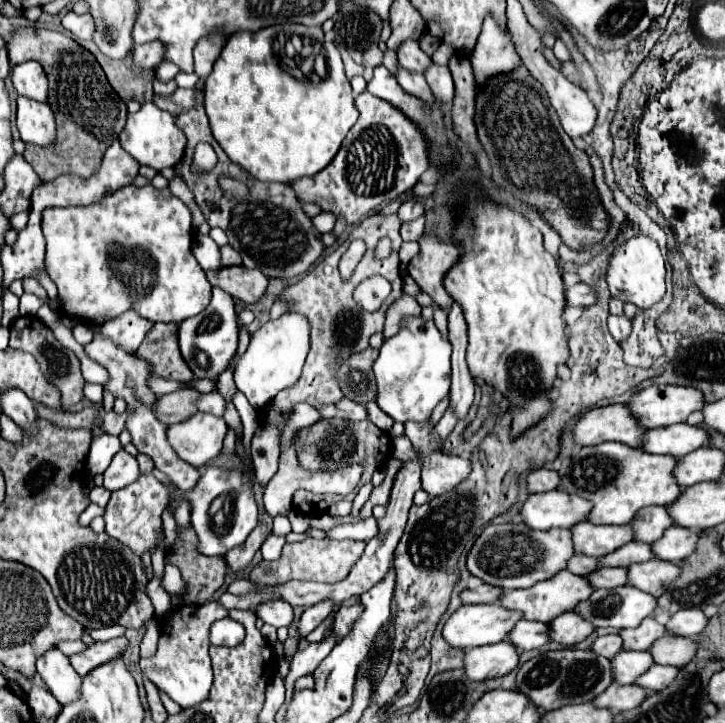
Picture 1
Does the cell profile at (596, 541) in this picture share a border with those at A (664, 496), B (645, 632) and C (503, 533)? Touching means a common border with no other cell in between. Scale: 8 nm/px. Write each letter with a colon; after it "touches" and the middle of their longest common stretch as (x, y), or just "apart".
A: touches (606, 524)
B: apart
C: touches (571, 541)

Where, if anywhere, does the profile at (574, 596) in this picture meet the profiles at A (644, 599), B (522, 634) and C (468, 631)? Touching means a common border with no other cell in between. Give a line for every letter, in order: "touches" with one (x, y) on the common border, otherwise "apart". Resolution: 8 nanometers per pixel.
A: touches (583, 600)
B: touches (535, 620)
C: touches (509, 610)

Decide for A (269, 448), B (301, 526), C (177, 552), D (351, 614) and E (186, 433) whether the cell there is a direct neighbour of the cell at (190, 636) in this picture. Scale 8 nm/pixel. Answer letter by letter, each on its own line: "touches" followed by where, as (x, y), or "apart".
A: apart
B: apart
C: touches (197, 604)
D: apart
E: apart

